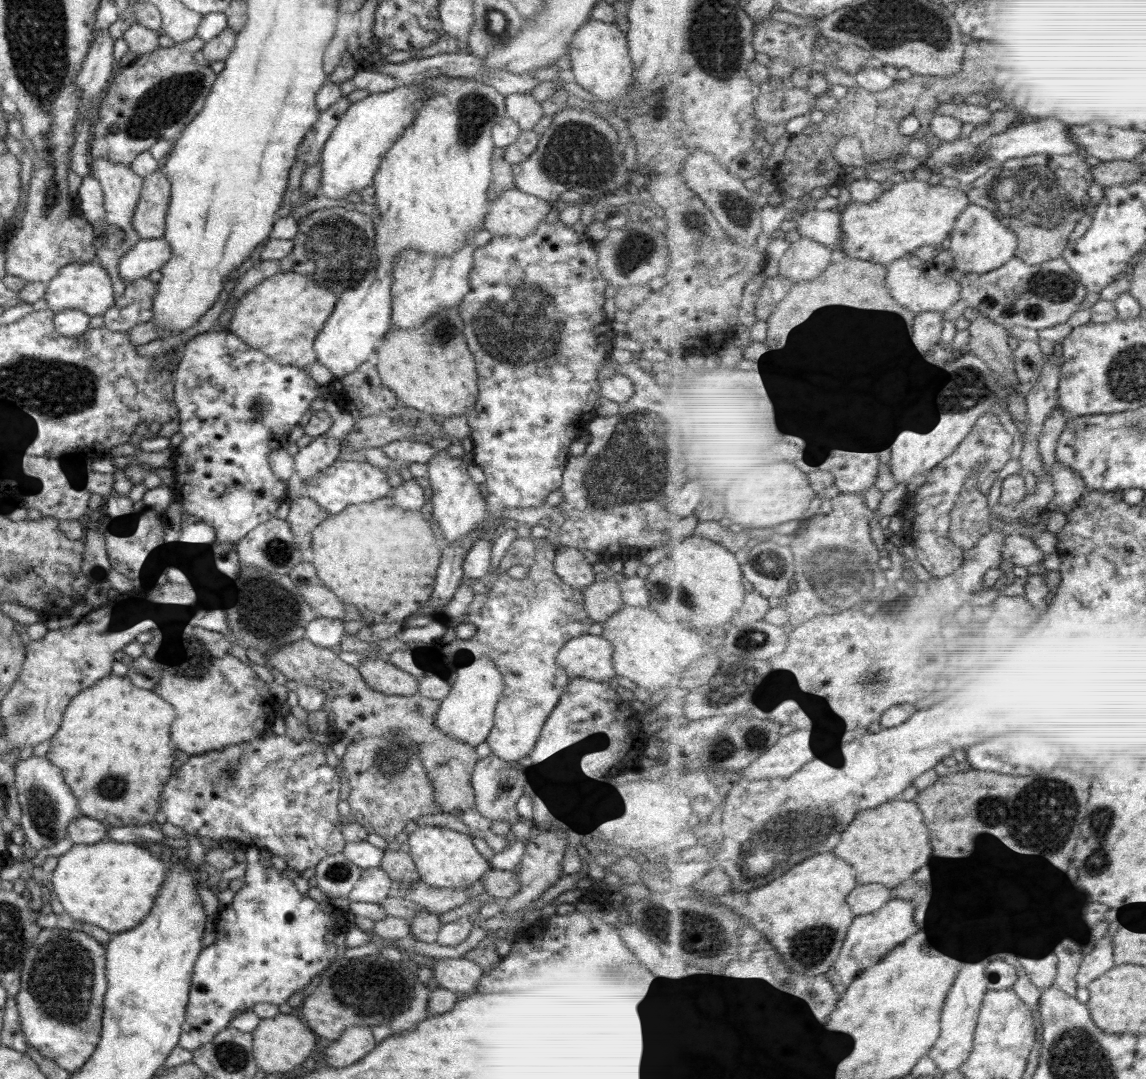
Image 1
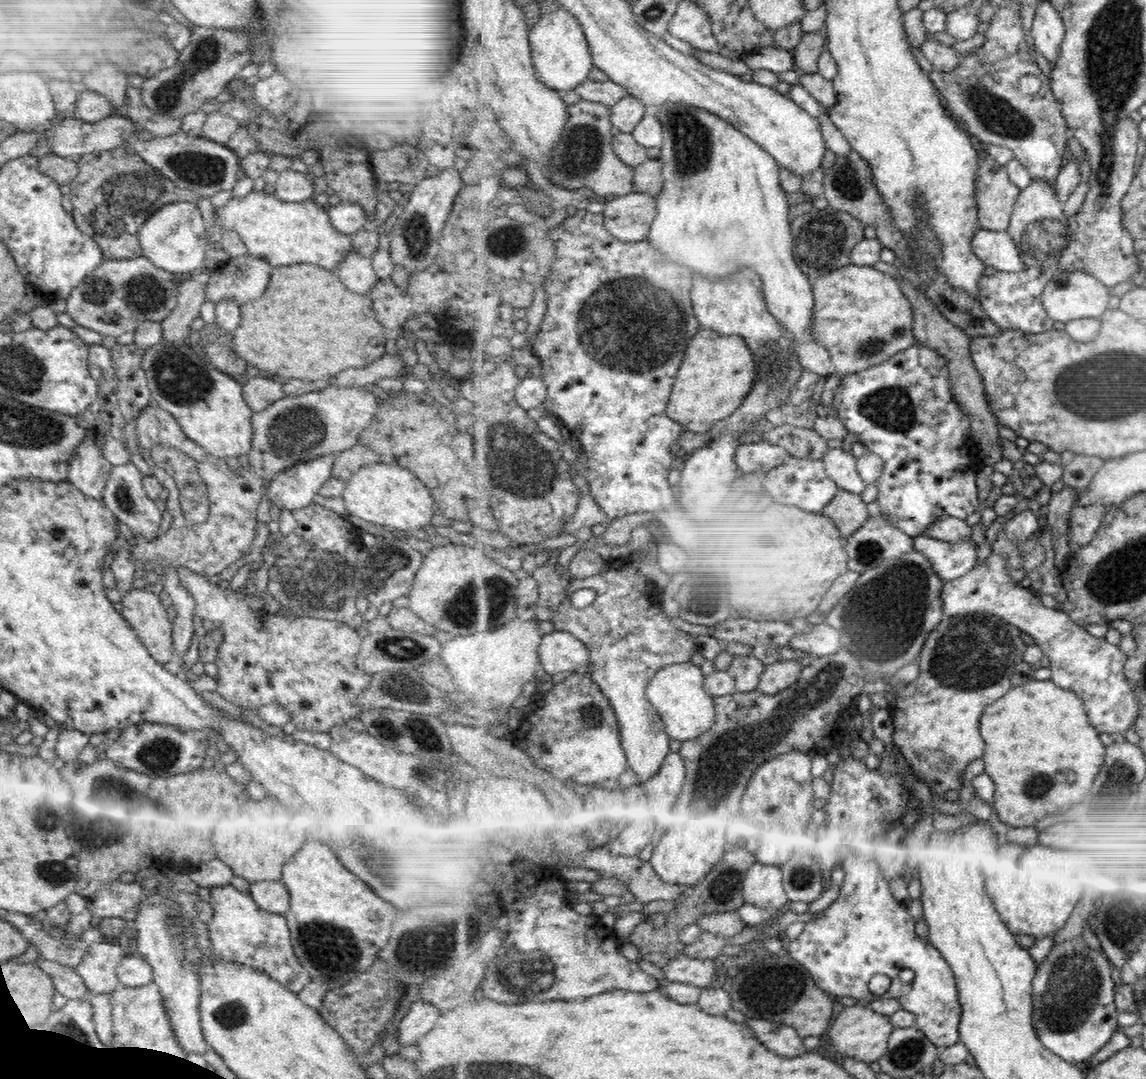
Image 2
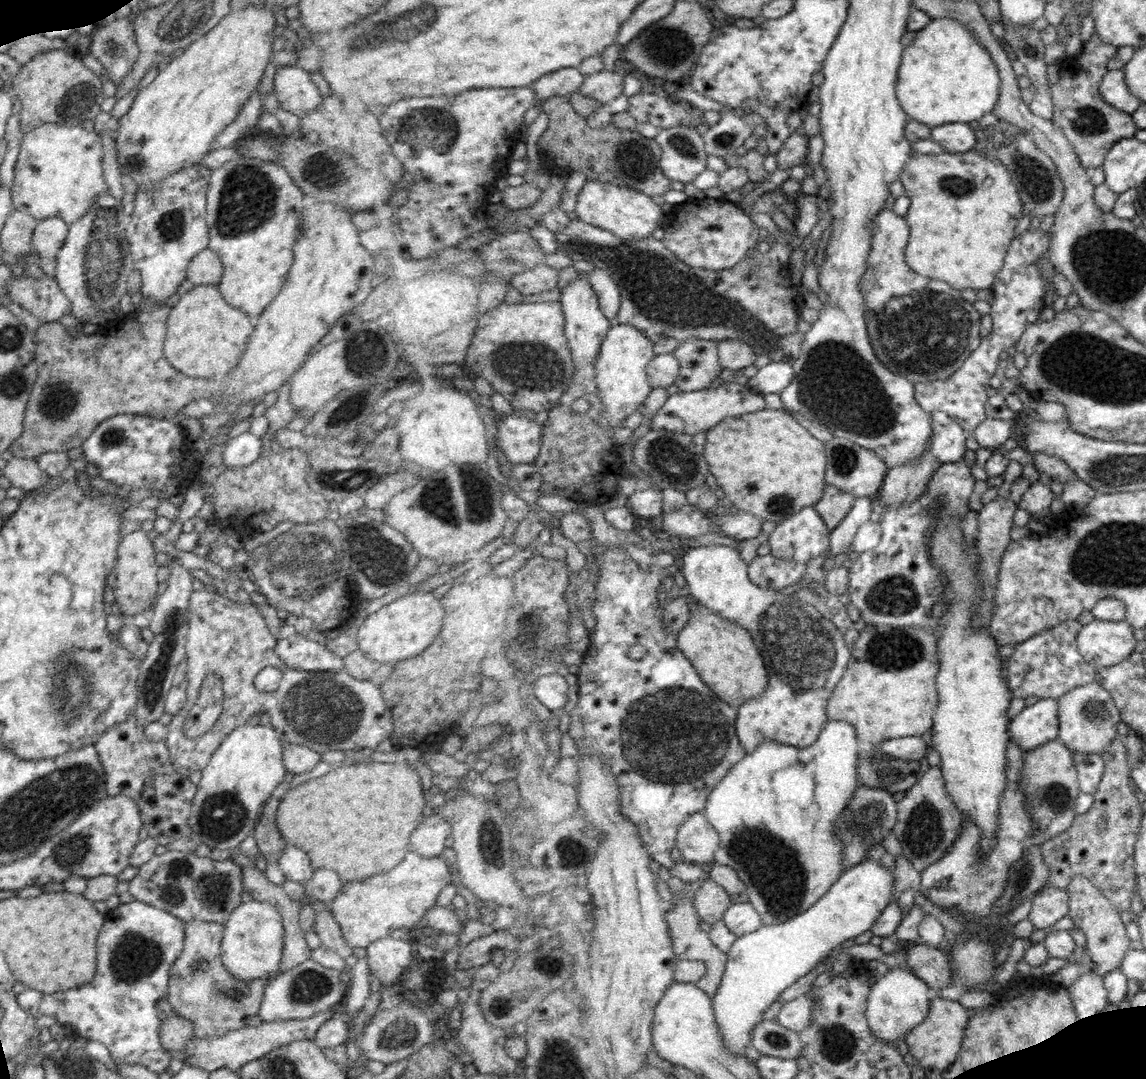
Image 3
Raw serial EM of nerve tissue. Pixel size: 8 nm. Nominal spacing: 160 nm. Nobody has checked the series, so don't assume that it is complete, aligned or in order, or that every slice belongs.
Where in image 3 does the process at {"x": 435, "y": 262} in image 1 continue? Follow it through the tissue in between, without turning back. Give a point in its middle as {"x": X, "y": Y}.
{"x": 805, "y": 655}

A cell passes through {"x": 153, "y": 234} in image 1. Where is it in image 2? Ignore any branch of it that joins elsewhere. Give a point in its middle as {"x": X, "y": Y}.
{"x": 996, "y": 196}

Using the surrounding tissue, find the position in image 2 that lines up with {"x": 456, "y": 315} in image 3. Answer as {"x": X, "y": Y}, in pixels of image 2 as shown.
{"x": 525, "y": 789}

